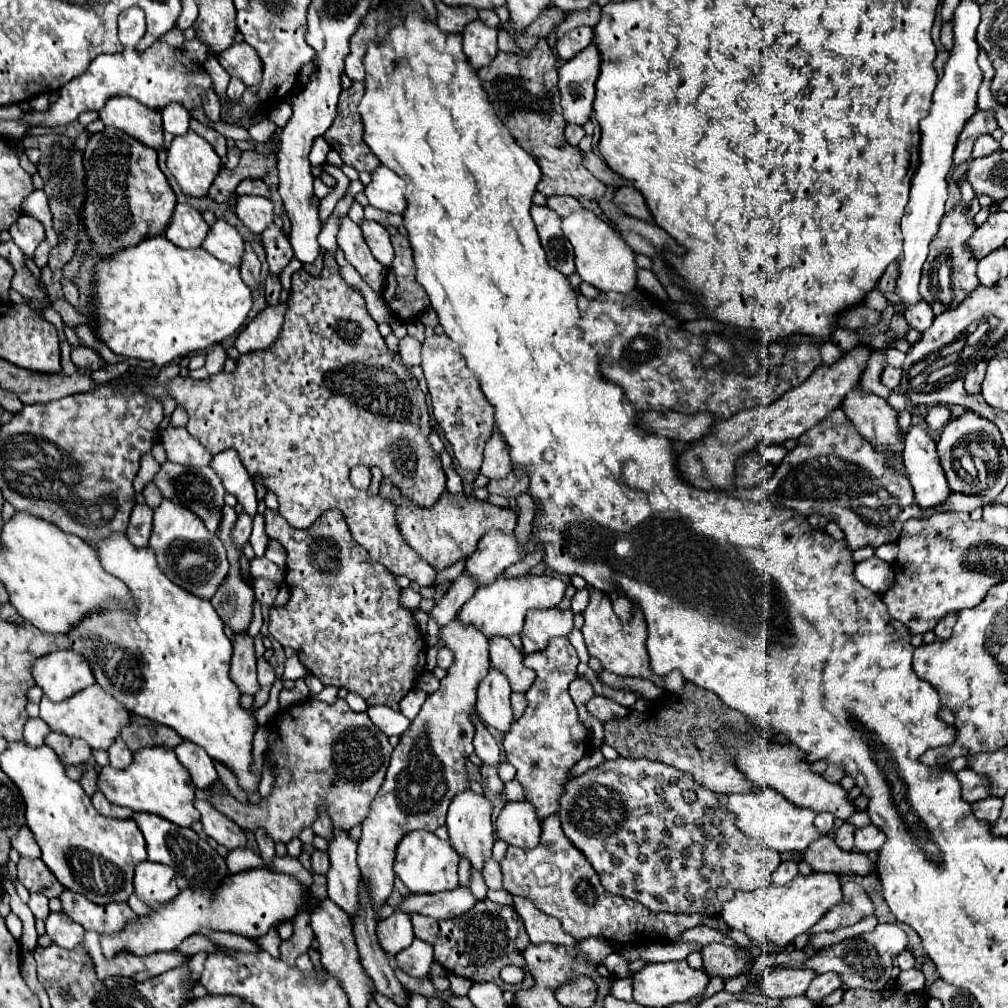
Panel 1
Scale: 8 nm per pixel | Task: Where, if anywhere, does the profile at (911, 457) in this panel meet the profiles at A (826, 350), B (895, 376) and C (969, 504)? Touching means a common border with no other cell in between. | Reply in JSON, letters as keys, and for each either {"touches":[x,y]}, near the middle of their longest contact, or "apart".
{"A":"apart","B":"apart","C":{"touches":[946,502]}}

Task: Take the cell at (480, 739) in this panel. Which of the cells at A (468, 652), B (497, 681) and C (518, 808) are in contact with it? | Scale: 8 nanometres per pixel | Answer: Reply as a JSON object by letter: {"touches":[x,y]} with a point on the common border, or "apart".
{"A":{"touches":[474,729]},"B":{"touches":[479,715]},"C":"apart"}

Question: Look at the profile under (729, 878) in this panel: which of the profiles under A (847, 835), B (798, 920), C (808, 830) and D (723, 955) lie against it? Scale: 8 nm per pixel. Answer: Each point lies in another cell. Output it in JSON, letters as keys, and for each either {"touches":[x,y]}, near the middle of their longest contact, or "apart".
{"A":"apart","B":{"touches":[742,890]},"C":{"touches":[734,813]},"D":"apart"}

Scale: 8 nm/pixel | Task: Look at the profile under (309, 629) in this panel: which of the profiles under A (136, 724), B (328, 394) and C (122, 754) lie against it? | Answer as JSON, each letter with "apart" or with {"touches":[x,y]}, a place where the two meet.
{"A":"apart","B":{"touches":[349,534]},"C":"apart"}

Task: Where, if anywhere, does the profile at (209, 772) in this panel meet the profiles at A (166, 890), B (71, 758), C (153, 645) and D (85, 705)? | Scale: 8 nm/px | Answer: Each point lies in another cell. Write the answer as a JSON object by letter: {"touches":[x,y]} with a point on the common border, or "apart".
{"A":"apart","B":"apart","C":{"touches":[201,748]},"D":"apart"}

